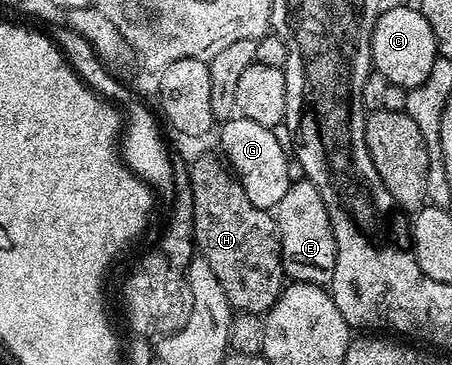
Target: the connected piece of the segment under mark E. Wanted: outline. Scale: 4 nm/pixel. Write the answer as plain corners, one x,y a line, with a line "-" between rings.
307,178
291,181
282,202
275,206
274,215
285,277
301,284
331,285
336,265
336,243
330,214
326,214
326,202
322,202
318,186
311,184

